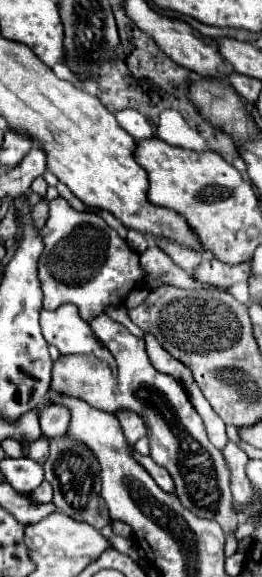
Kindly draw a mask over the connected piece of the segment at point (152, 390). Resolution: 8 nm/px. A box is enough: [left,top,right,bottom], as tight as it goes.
[51,315,239,555]

